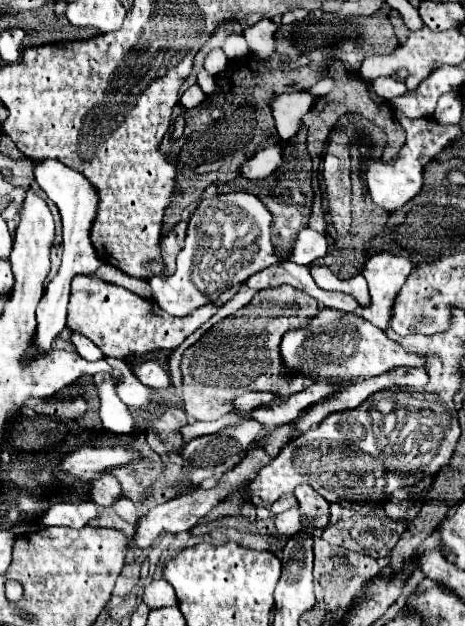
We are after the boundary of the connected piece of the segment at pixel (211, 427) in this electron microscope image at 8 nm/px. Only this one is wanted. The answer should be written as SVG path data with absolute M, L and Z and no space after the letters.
M230 414L228 416L222 416L222 418L214 420L214 422L190 422L190 424L186 424L186 426L180 428L182 442L188 442L190 438L196 438L200 434L216 434L222 428L234 426L234 424L238 424L238 420L234 416L230 416Z

